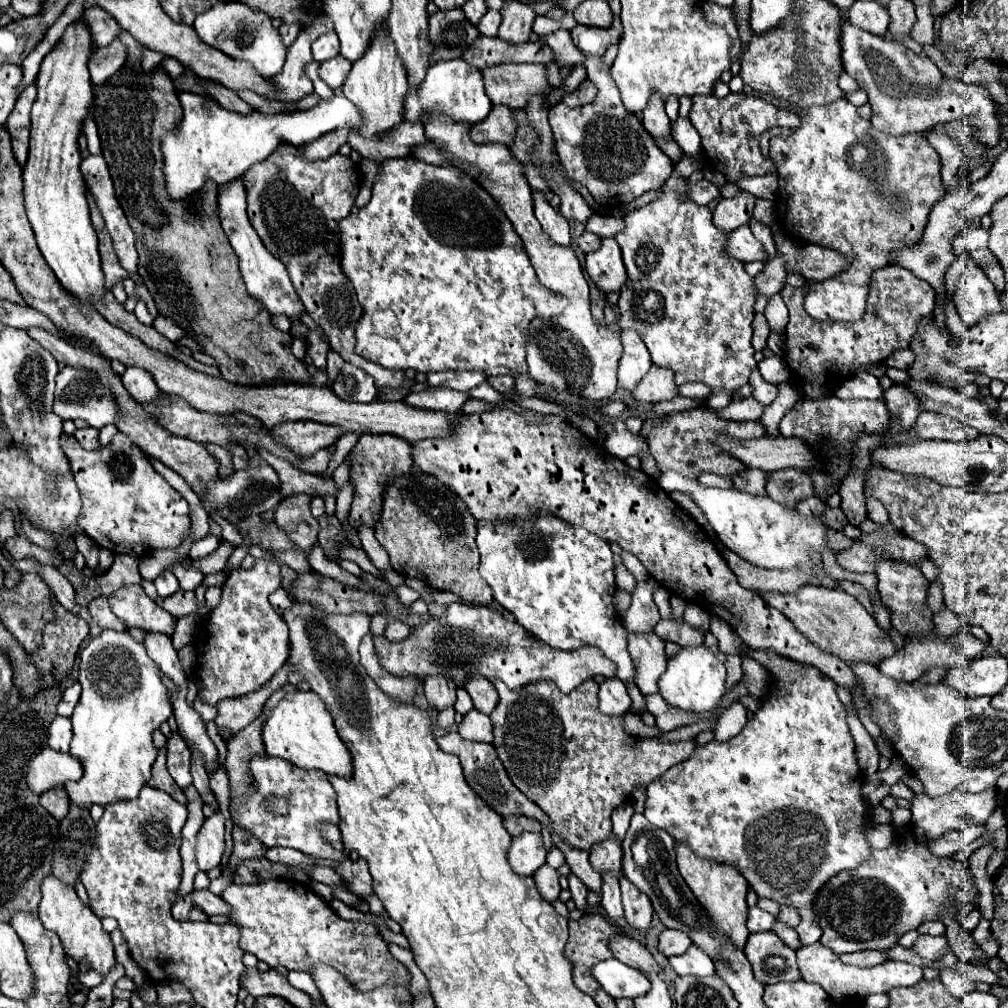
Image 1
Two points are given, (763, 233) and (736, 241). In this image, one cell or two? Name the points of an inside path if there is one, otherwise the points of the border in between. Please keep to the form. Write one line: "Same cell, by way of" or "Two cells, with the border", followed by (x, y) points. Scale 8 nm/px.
Two cells, with the border (748, 224), (754, 236), (762, 243), (764, 250), (768, 254), (768, 258), (765, 262)

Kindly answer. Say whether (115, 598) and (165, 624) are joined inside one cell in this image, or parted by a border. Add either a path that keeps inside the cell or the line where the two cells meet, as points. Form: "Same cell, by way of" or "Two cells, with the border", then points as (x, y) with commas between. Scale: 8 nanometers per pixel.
Same cell, by way of (140, 622)

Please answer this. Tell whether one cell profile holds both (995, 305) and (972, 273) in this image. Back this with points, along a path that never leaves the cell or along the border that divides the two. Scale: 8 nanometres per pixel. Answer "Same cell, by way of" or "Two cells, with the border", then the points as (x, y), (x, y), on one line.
Same cell, by way of (990, 295), (979, 273)

